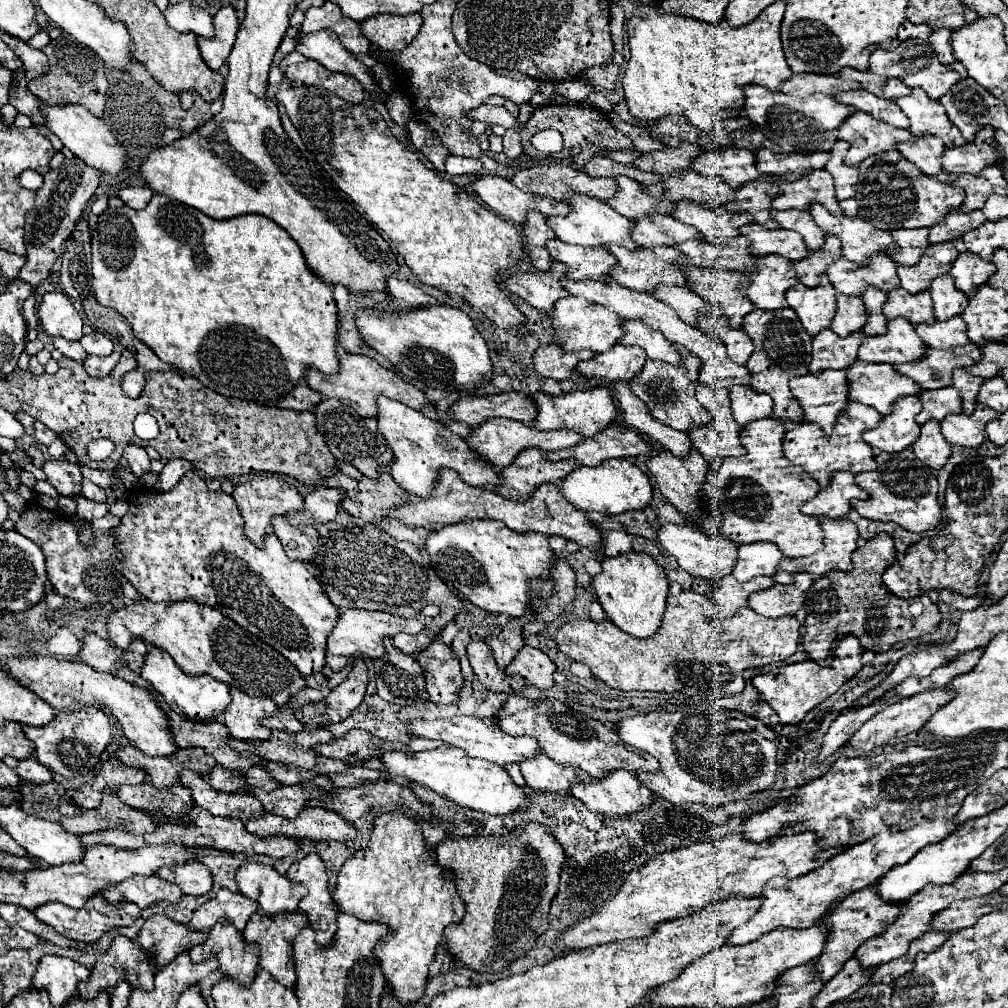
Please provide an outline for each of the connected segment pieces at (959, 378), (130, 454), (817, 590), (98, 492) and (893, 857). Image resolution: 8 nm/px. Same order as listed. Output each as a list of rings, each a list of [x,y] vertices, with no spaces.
[[[955,368],[953,372],[953,384],[961,394],[963,394],[963,412],[965,414],[971,414],[973,408],[975,408],[975,396],[979,392],[979,386],[981,386],[983,380],[971,376],[967,370],[963,368]]]
[[[127,444],[123,456],[127,458],[129,462],[129,468],[133,470],[135,476],[143,476],[151,470],[151,464],[149,464],[149,456],[145,452],[143,446],[137,446],[137,444]]]
[[[881,532],[853,552],[851,572],[827,572],[827,576],[821,576],[811,584],[807,600],[803,604],[807,612],[803,648],[811,660],[827,658],[833,642],[845,634],[853,634],[855,638],[859,638],[861,646],[867,650],[885,652],[893,644],[907,640],[905,636],[929,634],[941,622],[941,612],[929,596],[905,600],[885,588],[881,574],[893,562],[893,538]]]
[[[83,480],[83,496],[85,498],[89,498],[89,500],[95,500],[95,502],[105,502],[105,490],[101,488],[101,486],[97,486],[97,484],[93,484],[91,480]]]
[[[931,820],[921,826],[913,826],[907,832],[887,832],[885,836],[869,838],[861,844],[855,844],[855,846],[839,852],[835,858],[827,860],[827,864],[811,870],[809,874],[803,874],[793,880],[783,878],[783,876],[771,880],[769,884],[763,886],[763,892],[761,892],[763,904],[761,904],[759,912],[747,924],[735,928],[735,932],[729,934],[727,944],[733,944],[733,946],[747,944],[751,940],[757,940],[761,934],[771,932],[779,926],[809,928],[811,924],[817,924],[821,920],[821,916],[825,916],[837,902],[847,898],[851,892],[871,886],[889,868],[909,862],[921,848],[943,840],[947,834],[951,834],[957,828],[959,826],[953,824],[951,820],[935,820],[935,822]]]

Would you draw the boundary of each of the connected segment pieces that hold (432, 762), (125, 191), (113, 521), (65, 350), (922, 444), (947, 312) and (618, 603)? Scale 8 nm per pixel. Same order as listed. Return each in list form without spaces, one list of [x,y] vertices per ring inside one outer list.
[[[437,748],[415,754],[391,750],[381,756],[381,762],[385,764],[385,774],[389,780],[417,782],[435,790],[439,796],[457,802],[459,806],[481,810],[493,816],[503,816],[529,804],[529,800],[523,796],[523,790],[509,778],[509,774],[501,766],[481,758],[471,758],[459,748]]]
[[[127,186],[127,188],[121,188],[119,190],[119,198],[129,206],[129,208],[135,208],[135,210],[141,210],[149,204],[153,192],[149,188],[137,188],[137,186]]]
[[[108,513],[105,515],[105,517],[94,520],[92,525],[99,530],[109,531],[115,526],[119,525],[119,522],[120,518]]]
[[[55,338],[55,348],[63,354],[63,356],[69,356],[73,360],[79,360],[83,362],[87,358],[87,352],[83,352],[83,346],[79,342],[73,342],[73,340],[63,340],[63,338]]]
[[[929,420],[927,424],[921,426],[919,440],[915,440],[911,448],[919,460],[923,460],[929,468],[935,468],[935,470],[939,470],[951,454],[951,444],[943,440],[939,422],[935,420]]]
[[[937,276],[931,282],[931,298],[933,298],[933,308],[935,308],[935,318],[937,320],[949,320],[957,314],[961,314],[967,306],[967,294],[959,292],[951,280],[951,276]]]
[[[625,552],[601,562],[601,572],[593,578],[597,600],[601,602],[607,618],[623,632],[635,638],[653,636],[665,614],[665,600],[669,594],[669,580],[663,566],[659,566],[645,552]]]

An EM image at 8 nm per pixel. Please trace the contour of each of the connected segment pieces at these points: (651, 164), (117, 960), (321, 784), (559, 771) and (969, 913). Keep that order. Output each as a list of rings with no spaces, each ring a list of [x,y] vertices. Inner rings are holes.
[[[683,142],[679,148],[663,148],[641,154],[631,164],[637,166],[639,170],[647,170],[655,174],[675,174],[687,170],[697,154],[699,154],[699,146],[691,142]]]
[[[115,936],[109,950],[103,954],[103,958],[93,966],[89,980],[79,982],[79,996],[83,998],[95,998],[99,994],[99,990],[107,990],[111,992],[111,988],[115,988],[119,978],[127,978],[127,982],[131,984],[131,988],[145,988],[151,990],[153,988],[153,976],[155,976],[155,956],[151,956],[151,952],[143,952],[143,948],[127,938],[127,936]]]
[[[315,776],[307,784],[297,784],[297,786],[279,786],[271,792],[251,788],[251,794],[261,802],[265,812],[273,812],[277,816],[285,818],[295,818],[301,808],[305,808],[305,802],[309,798],[315,798],[323,792],[331,792],[333,784],[327,776]]]
[[[545,754],[533,756],[533,760],[519,762],[521,774],[525,782],[535,790],[551,790],[563,792],[569,790],[575,782],[587,782],[589,776],[581,768],[575,766],[561,766],[559,762],[551,760]]]
[[[989,894],[983,898],[953,902],[941,914],[935,914],[931,918],[931,932],[955,932],[955,930],[973,926],[975,920],[981,916],[981,910],[979,910],[981,906],[995,906],[995,904],[1005,902],[1005,900],[1007,900],[1007,896]]]

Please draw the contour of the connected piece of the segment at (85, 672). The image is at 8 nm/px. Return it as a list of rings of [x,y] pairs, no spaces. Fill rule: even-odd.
[[[9,656],[3,664],[3,670],[7,670],[13,678],[17,678],[25,688],[33,690],[39,698],[43,698],[47,704],[51,704],[55,710],[77,710],[83,706],[93,706],[101,704],[105,710],[115,716],[121,726],[125,736],[145,754],[149,756],[167,756],[177,750],[173,744],[173,738],[169,734],[169,722],[165,712],[159,708],[155,698],[143,690],[137,688],[113,674],[105,672],[95,672],[87,664],[79,662],[65,662],[65,660],[55,660],[49,656],[43,658],[15,658]]]

